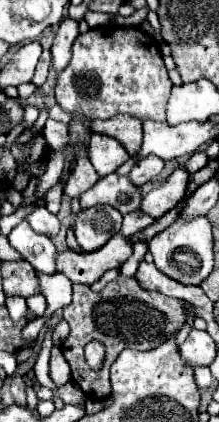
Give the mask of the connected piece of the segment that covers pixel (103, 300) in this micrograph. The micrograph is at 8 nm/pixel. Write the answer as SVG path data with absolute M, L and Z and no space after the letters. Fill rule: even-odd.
M120 275L116 281L108 283L102 291L92 291L88 285L84 283L74 283L74 299L70 305L64 307L64 319L70 325L70 335L68 339L64 339L62 343L62 353L66 357L66 361L72 367L72 381L92 399L106 399L110 395L110 381L108 381L108 369L114 363L114 359L118 357L118 353L124 347L132 347L132 349L154 349L158 345L162 345L164 341L168 341L176 331L180 331L186 325L186 315L194 315L194 307L182 299L176 297L166 297L162 293L156 291L146 291L138 285L138 281L134 277L124 277ZM90 339L98 339L106 345L106 359L104 359L104 367L102 371L96 375L94 371L90 371L90 367L84 361L84 345Z

